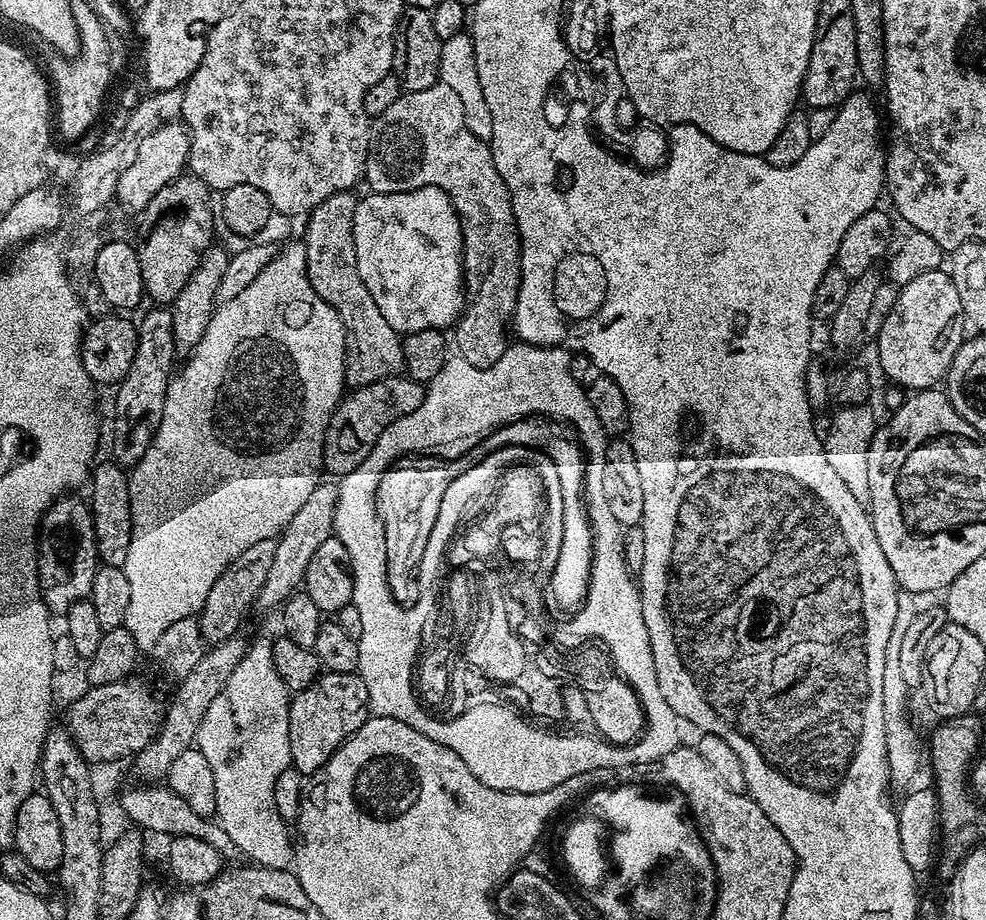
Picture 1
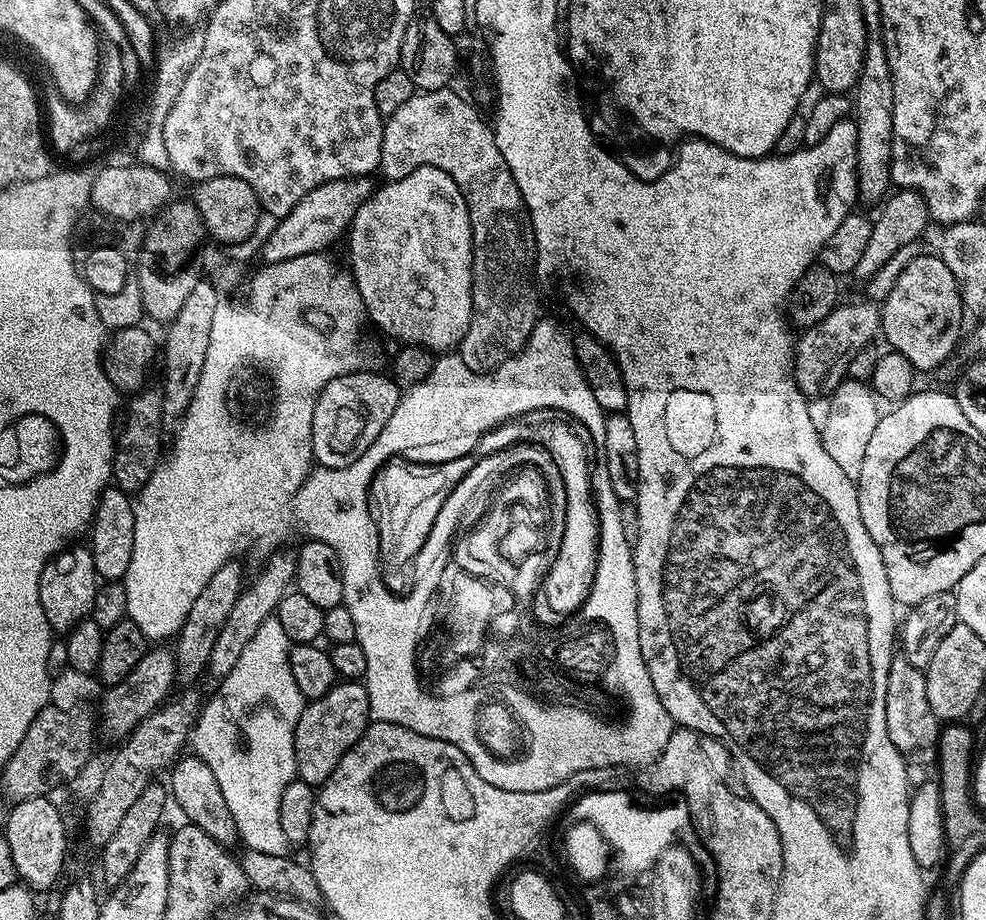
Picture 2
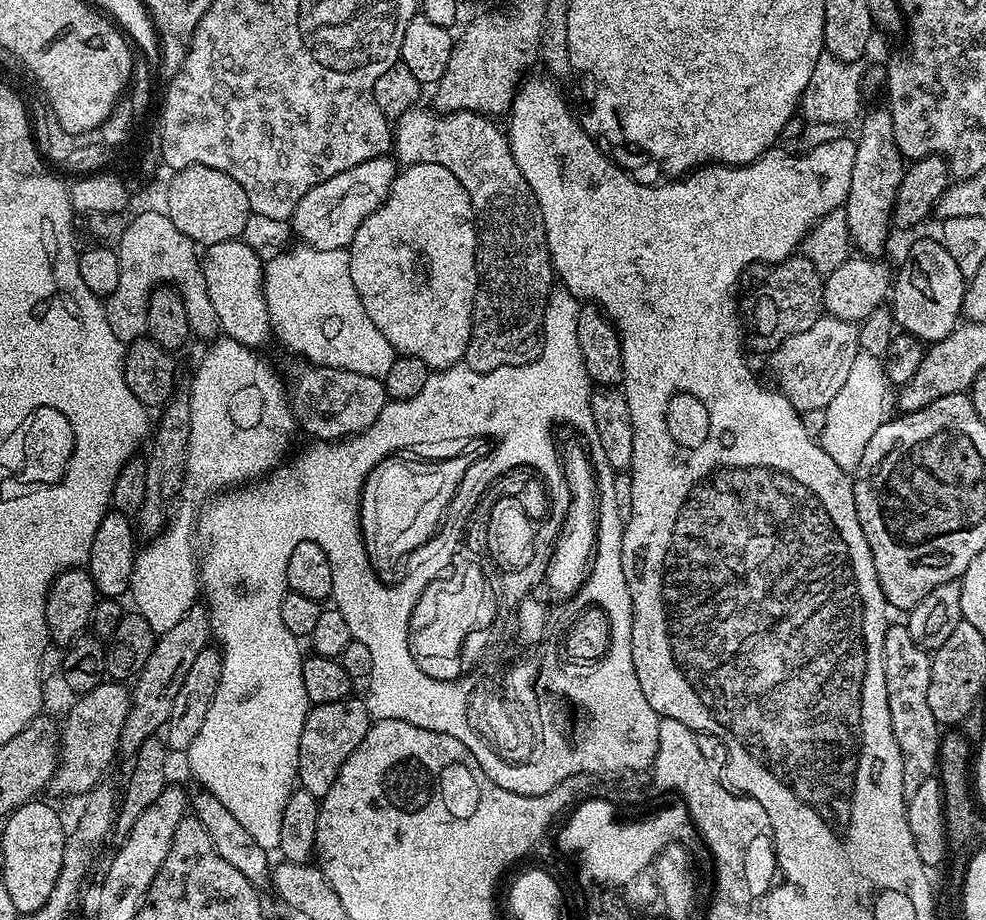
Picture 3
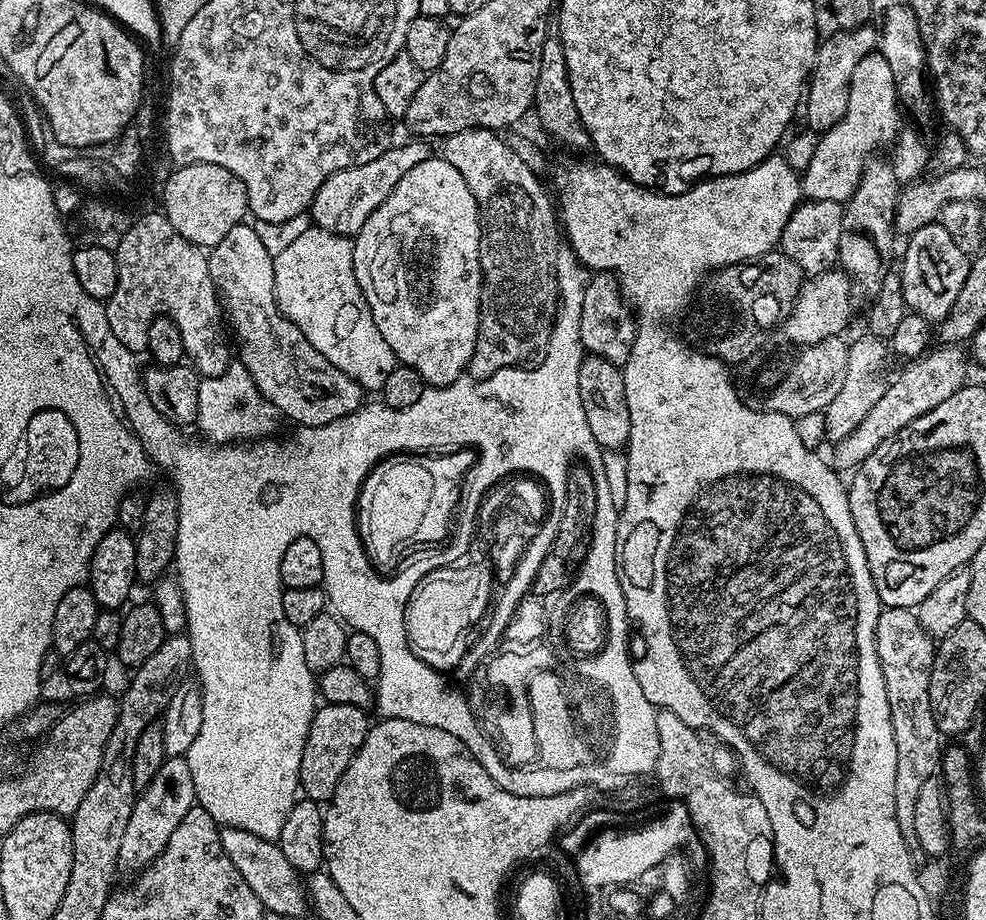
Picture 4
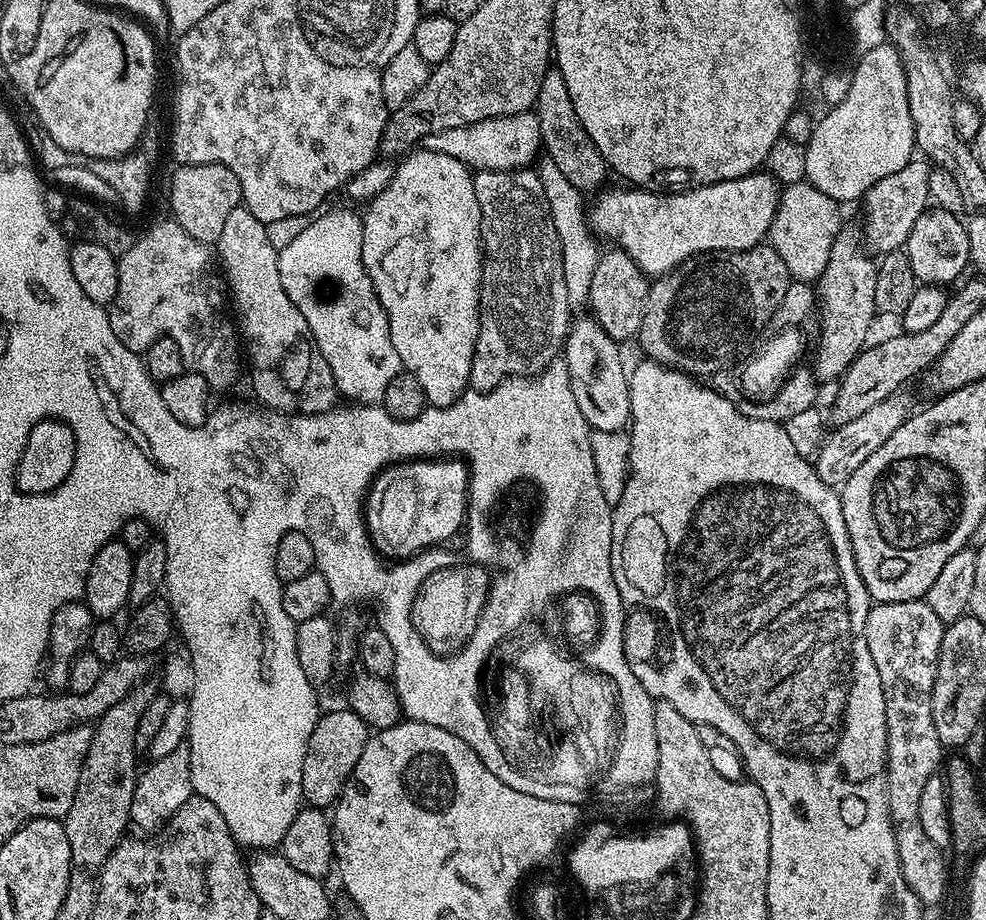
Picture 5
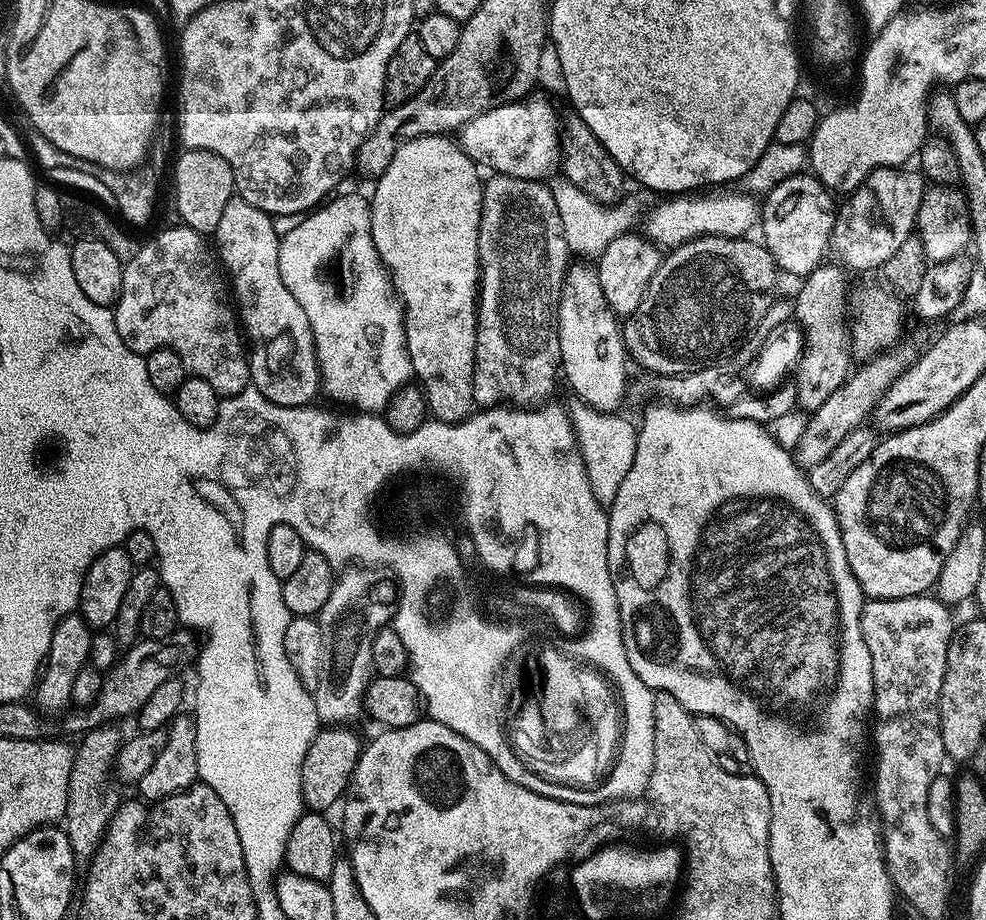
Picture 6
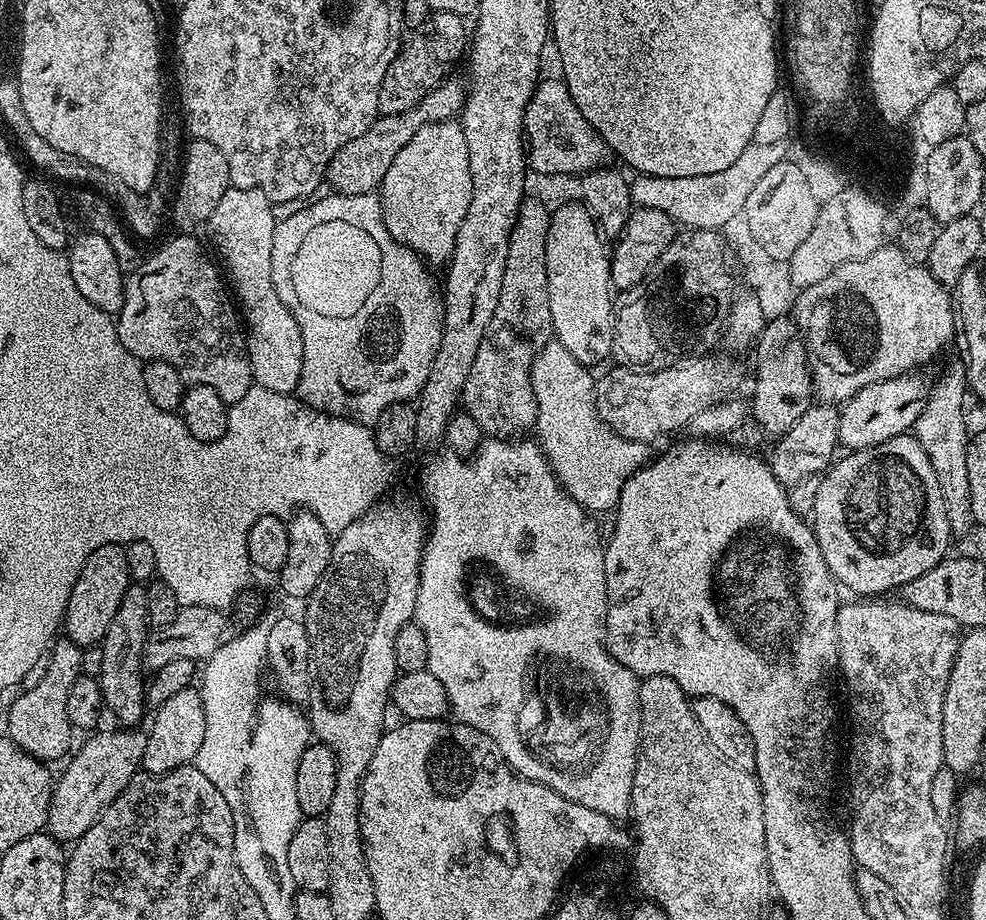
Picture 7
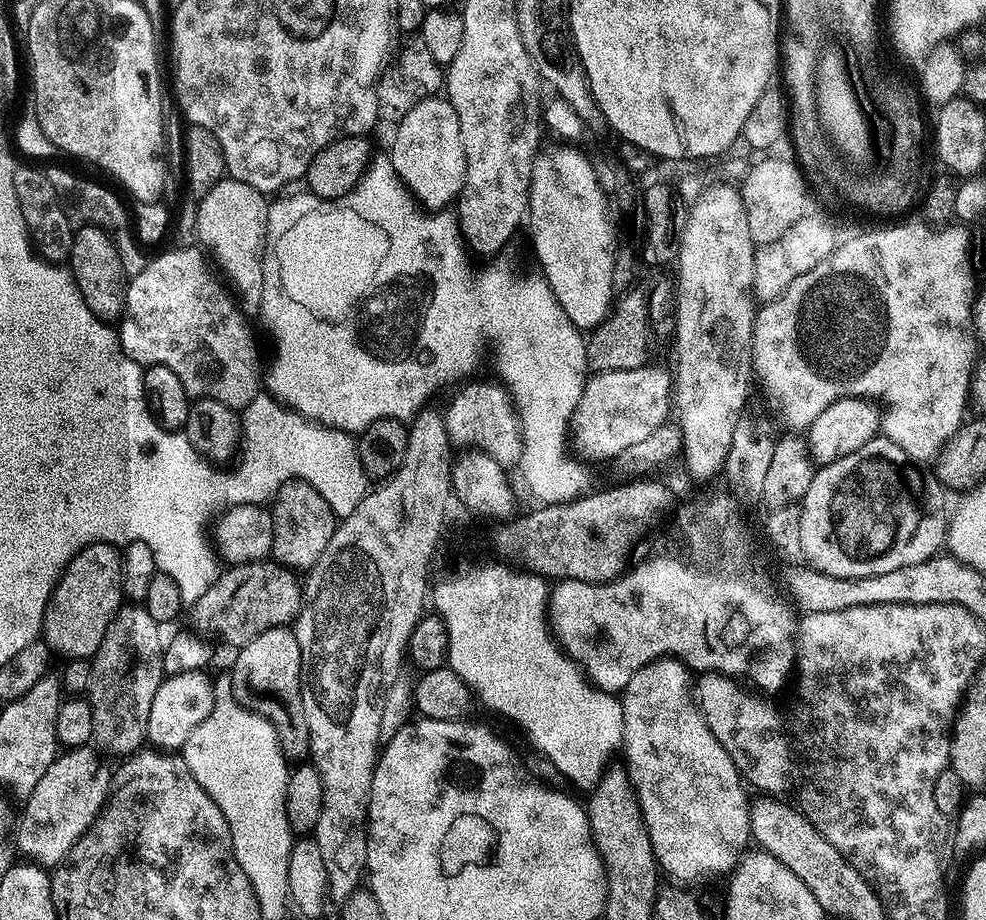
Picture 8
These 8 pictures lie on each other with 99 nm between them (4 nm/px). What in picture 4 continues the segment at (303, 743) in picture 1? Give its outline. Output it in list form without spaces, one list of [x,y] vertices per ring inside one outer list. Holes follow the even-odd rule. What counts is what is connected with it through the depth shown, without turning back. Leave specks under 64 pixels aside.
[[[321,703],[319,707],[317,712],[315,709],[311,713],[310,730],[302,750],[299,791],[307,799],[327,802],[331,800],[334,790],[338,790],[338,782],[342,782],[346,766],[350,766],[354,754],[358,754],[362,742],[368,737],[370,719],[369,713],[358,706]]]

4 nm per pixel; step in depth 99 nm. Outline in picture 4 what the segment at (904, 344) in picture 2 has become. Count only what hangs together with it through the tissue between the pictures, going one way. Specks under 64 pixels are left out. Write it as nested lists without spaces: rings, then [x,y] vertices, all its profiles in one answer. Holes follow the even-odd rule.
[[[939,222],[914,229],[907,240],[904,265],[898,268],[907,307],[929,322],[942,321],[946,314],[950,314],[954,298],[958,298],[958,290],[962,290],[968,277],[969,253],[960,249],[958,242],[950,238],[950,230],[946,230],[946,226]]]

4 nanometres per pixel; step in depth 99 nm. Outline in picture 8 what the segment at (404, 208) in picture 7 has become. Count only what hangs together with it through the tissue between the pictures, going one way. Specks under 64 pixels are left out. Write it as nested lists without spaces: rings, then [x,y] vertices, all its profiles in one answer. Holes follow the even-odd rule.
[[[437,94],[418,102],[406,118],[395,125],[396,137],[392,140],[390,159],[394,170],[400,175],[400,181],[419,203],[424,203],[428,210],[444,210],[448,203],[455,201],[464,190],[466,178],[466,154],[462,150],[462,130],[458,126],[458,114],[454,114],[454,106],[443,95]]]

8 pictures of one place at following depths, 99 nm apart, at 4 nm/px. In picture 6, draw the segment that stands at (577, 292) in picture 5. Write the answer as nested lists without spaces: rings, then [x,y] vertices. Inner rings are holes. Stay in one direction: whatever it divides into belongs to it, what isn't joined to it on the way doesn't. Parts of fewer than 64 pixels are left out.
[[[565,178],[553,179],[550,187],[554,194],[554,206],[558,206],[558,218],[562,218],[564,240],[573,253],[581,252],[584,258],[599,258],[614,238],[631,232],[637,226],[636,219],[645,211],[644,204],[636,196],[625,194],[616,204],[600,204],[589,194],[583,193],[573,182]]]

